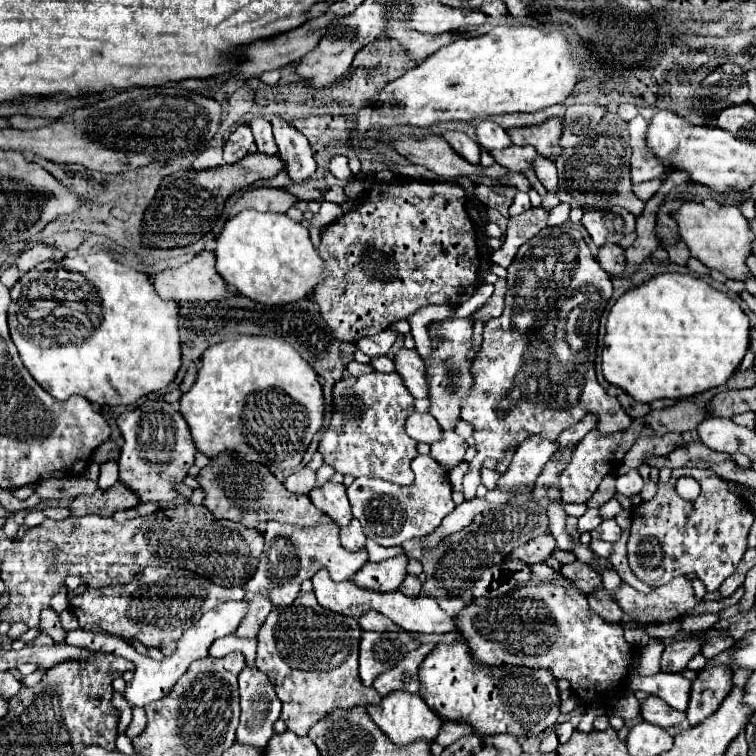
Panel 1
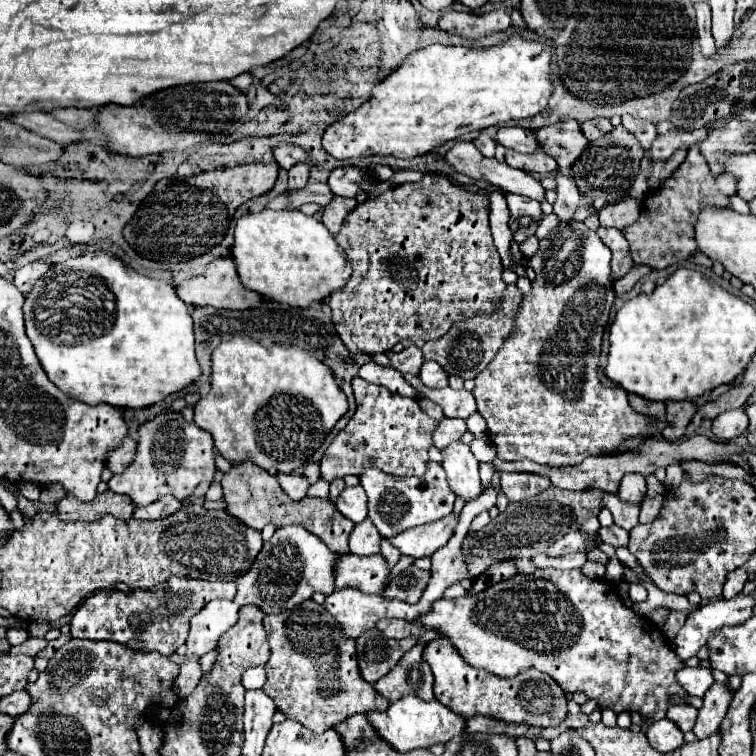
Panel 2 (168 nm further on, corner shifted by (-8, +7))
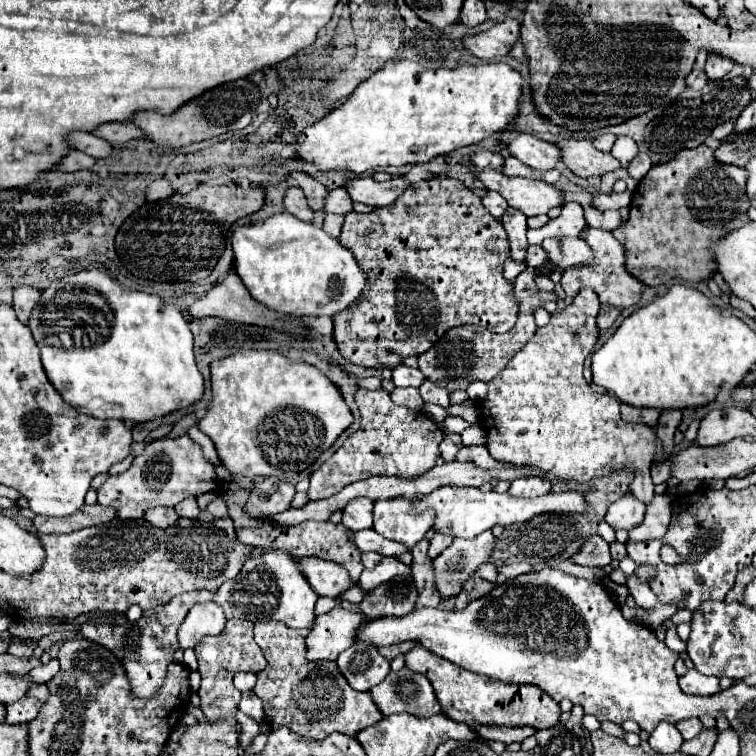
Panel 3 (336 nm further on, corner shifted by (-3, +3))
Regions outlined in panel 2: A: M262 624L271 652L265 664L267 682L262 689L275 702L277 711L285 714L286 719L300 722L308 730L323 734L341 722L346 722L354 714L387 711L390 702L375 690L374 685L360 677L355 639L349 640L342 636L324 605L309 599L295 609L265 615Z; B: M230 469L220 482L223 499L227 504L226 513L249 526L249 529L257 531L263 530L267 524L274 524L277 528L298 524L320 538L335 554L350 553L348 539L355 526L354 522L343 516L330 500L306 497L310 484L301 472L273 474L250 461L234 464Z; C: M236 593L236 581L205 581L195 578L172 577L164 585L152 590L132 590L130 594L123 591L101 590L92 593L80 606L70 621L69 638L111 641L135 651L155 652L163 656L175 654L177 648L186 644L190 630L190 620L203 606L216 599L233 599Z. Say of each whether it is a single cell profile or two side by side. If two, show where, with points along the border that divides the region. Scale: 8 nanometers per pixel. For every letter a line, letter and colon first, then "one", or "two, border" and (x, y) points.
A: one
B: two, border (275, 474), (280, 487), (292, 500), (301, 500), (305, 497)
C: one

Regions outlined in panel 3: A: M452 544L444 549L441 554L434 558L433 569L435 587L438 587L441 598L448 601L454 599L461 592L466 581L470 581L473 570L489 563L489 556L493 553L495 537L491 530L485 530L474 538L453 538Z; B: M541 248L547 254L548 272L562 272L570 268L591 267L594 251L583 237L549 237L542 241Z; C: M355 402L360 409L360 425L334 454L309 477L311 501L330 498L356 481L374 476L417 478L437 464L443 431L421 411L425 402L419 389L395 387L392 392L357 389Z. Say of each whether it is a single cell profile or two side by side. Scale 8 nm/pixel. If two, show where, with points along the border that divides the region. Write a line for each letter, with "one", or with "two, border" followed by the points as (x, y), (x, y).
A: one
B: one
C: two, border (389, 393), (389, 397), (397, 405), (404, 405), (420, 411)

